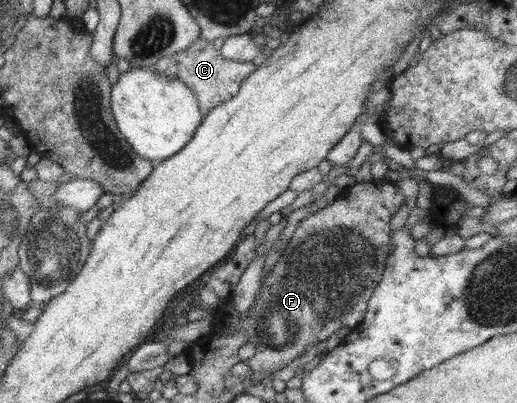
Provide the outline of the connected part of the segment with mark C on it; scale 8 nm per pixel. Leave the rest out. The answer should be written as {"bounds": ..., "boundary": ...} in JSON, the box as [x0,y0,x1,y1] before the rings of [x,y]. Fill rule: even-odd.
{"bounds":[153,38,257,116],"boundary":[[[197,38],[187,49],[158,59],[154,63],[153,69],[157,71],[157,74],[161,73],[171,79],[183,81],[193,91],[201,115],[205,116],[210,109],[226,102],[237,93],[243,79],[257,69],[257,62],[239,63],[223,59],[220,50],[215,49],[212,42]]]}

